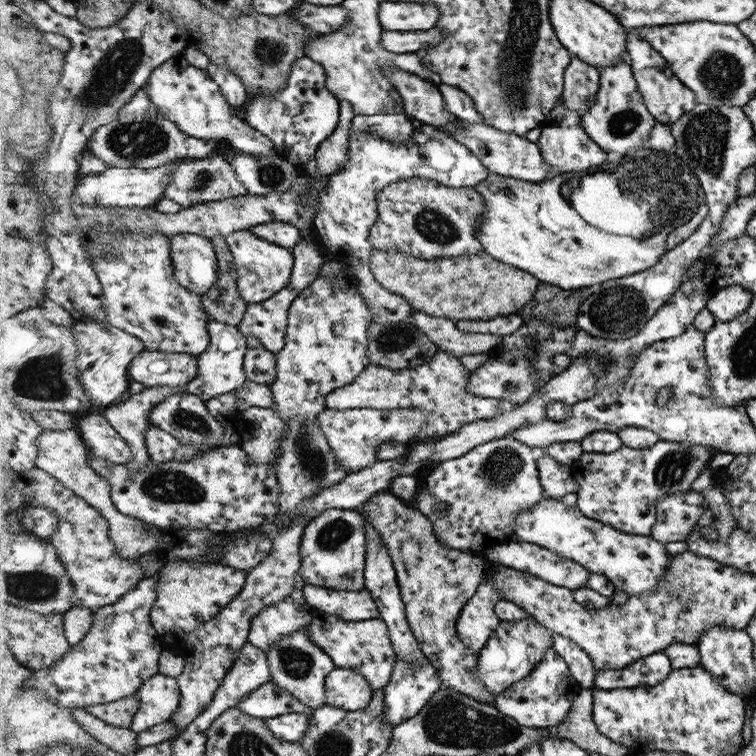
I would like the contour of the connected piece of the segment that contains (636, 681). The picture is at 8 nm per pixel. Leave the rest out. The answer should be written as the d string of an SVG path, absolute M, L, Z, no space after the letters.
M655 653L626 665L624 669L597 672L593 688L616 690L654 687L665 681L673 670L671 659L666 654Z

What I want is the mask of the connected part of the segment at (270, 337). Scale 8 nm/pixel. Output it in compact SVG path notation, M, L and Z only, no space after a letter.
M289 285L267 301L248 304L239 326L244 336L254 336L266 350L277 353L285 346L287 312L296 295L298 292Z

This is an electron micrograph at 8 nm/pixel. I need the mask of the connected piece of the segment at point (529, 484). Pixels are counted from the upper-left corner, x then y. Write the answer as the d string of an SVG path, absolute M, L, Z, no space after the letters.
M510 436L491 440L472 448L464 456L432 465L429 468L426 478L423 479L423 488L434 494L440 504L444 502L448 504L446 511L440 510L430 515L434 534L444 546L450 546L465 553L487 557L497 545L510 543L516 528L516 516L522 510L530 510L548 499L548 495L544 493L542 480L539 478L538 463L532 457L532 447Z

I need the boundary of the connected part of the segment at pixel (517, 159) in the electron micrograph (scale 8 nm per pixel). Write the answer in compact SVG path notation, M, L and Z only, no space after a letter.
M459 119L452 127L434 127L446 131L457 142L463 143L483 164L489 172L504 177L538 183L552 176L553 168L545 162L540 148L526 137L520 137L508 131L500 131L484 123L468 122Z

